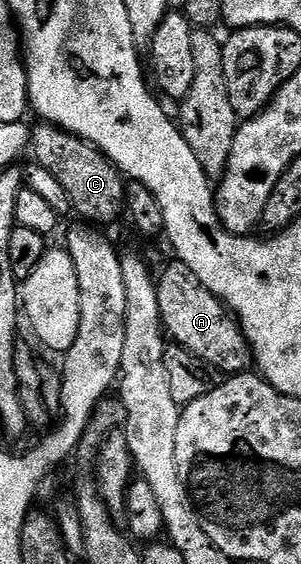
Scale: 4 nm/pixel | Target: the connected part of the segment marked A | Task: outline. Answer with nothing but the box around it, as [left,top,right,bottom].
[156,258,254,374]

